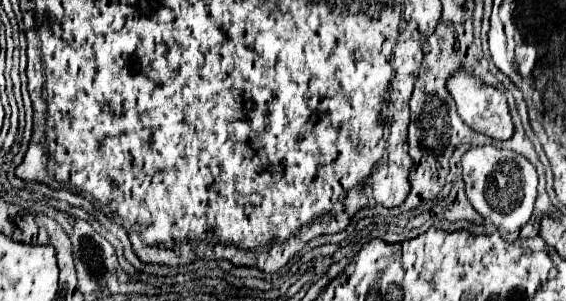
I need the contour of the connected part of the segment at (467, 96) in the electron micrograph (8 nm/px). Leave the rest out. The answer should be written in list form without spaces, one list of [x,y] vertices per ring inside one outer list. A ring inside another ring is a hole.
[[[463,69],[449,77],[447,87],[449,87],[449,93],[453,95],[453,99],[457,103],[459,117],[471,129],[475,129],[479,133],[485,133],[485,135],[489,135],[493,139],[499,139],[499,141],[505,141],[505,139],[509,139],[513,135],[513,121],[511,121],[511,113],[509,113],[505,93],[501,93],[499,89],[483,83],[477,75],[473,75],[469,71],[463,71]]]

